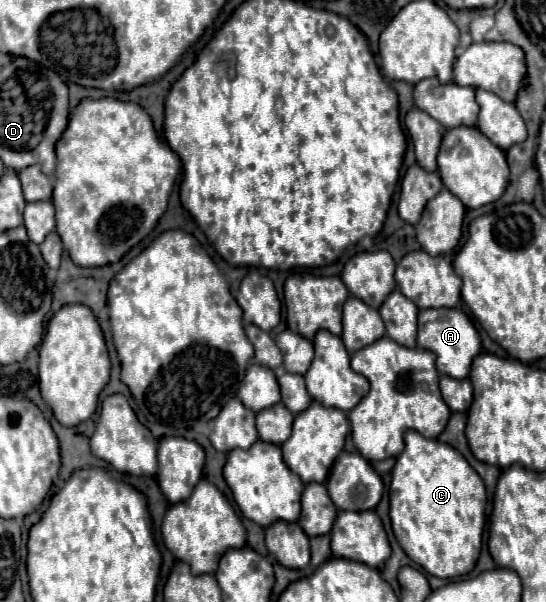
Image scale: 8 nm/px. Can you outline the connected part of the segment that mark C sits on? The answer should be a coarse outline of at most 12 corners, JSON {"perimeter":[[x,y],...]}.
{"perimeter":[[406,432],[394,536],[438,578],[482,546],[484,482],[450,444]]}

